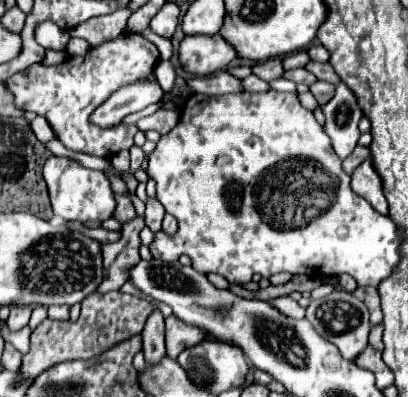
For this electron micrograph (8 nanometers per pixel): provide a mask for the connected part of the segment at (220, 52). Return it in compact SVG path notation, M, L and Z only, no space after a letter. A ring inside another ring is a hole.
M184 36L178 50L178 62L192 76L208 76L222 70L236 58L234 48L222 36Z

